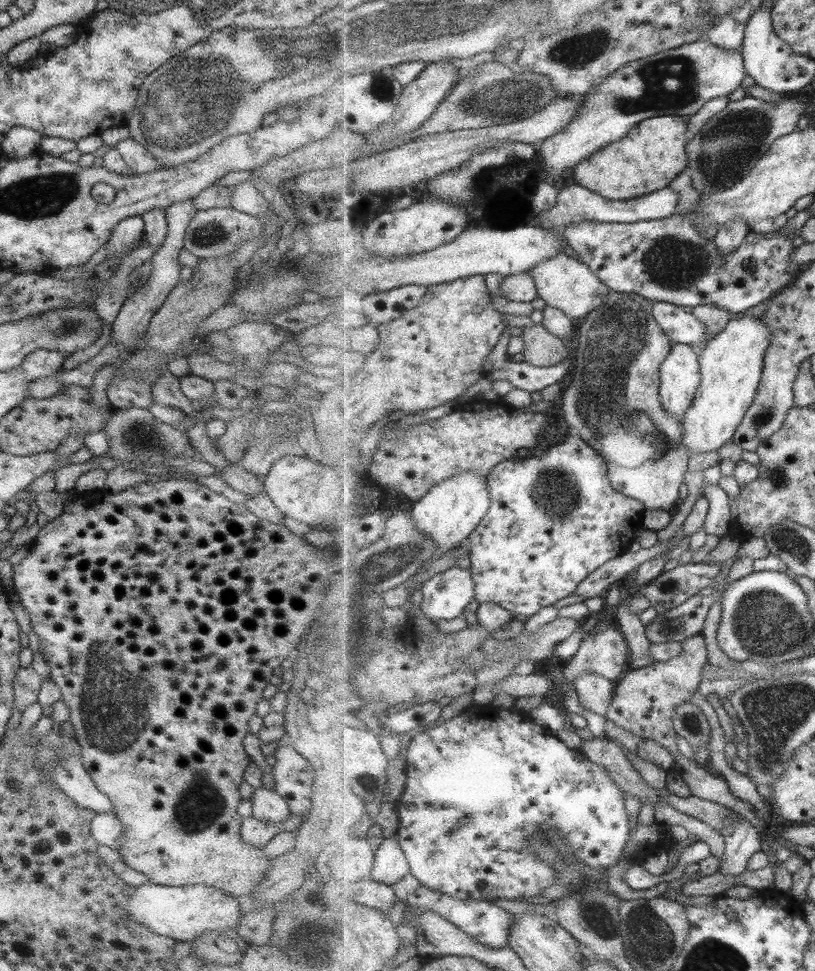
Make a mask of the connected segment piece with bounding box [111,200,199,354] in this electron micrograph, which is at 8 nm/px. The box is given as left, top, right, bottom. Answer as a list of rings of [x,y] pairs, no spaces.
[[[192,200],[173,202],[165,208],[167,235],[162,246],[149,258],[152,264],[151,273],[145,277],[145,285],[124,301],[111,328],[111,338],[121,346],[130,348],[126,350],[126,354],[134,350],[133,344],[145,334],[151,318],[164,304],[170,291],[179,283],[181,264],[178,261],[178,254],[184,249],[186,227],[198,211]]]

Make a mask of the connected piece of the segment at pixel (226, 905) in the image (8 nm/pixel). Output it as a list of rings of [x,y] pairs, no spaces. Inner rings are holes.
[[[148,883],[132,890],[134,893],[128,897],[126,903],[128,918],[137,920],[138,924],[146,926],[152,932],[176,942],[194,942],[208,930],[235,930],[242,921],[242,912],[236,897],[229,896],[214,886],[165,886]]]

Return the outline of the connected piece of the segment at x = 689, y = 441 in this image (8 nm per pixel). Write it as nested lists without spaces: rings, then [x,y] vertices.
[[[746,316],[734,319],[728,328],[700,349],[703,381],[694,406],[684,417],[684,445],[691,455],[716,452],[734,438],[754,407],[763,381],[765,358],[771,345],[772,330],[760,318]]]

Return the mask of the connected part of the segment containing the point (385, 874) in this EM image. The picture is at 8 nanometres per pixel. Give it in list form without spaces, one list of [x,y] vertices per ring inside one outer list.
[[[398,837],[378,842],[377,850],[372,854],[375,861],[368,874],[377,882],[390,886],[404,880],[411,872],[411,864]]]

